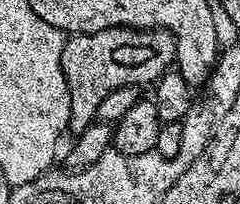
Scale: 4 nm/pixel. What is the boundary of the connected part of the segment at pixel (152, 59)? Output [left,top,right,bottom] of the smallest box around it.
[61,27,177,135]

